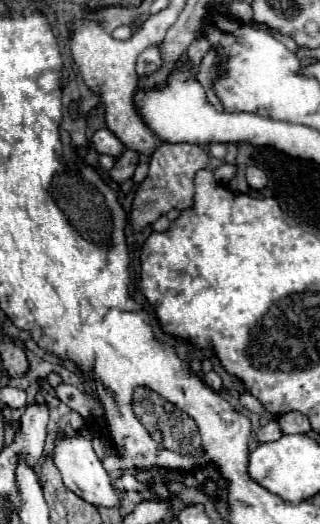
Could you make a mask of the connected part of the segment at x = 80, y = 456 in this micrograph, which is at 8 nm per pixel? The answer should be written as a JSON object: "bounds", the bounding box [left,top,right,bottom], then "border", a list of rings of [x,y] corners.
{"bounds":[53,432,117,506],"border":[[[61,432],[57,434],[55,438],[55,448],[53,448],[53,460],[55,460],[55,466],[59,468],[61,476],[63,476],[63,482],[69,490],[73,490],[77,496],[81,496],[83,500],[95,504],[95,506],[115,506],[117,504],[117,494],[111,486],[111,478],[109,474],[105,472],[101,460],[97,458],[93,446],[91,446],[91,440],[85,438],[85,436],[69,436],[67,432]]]}

